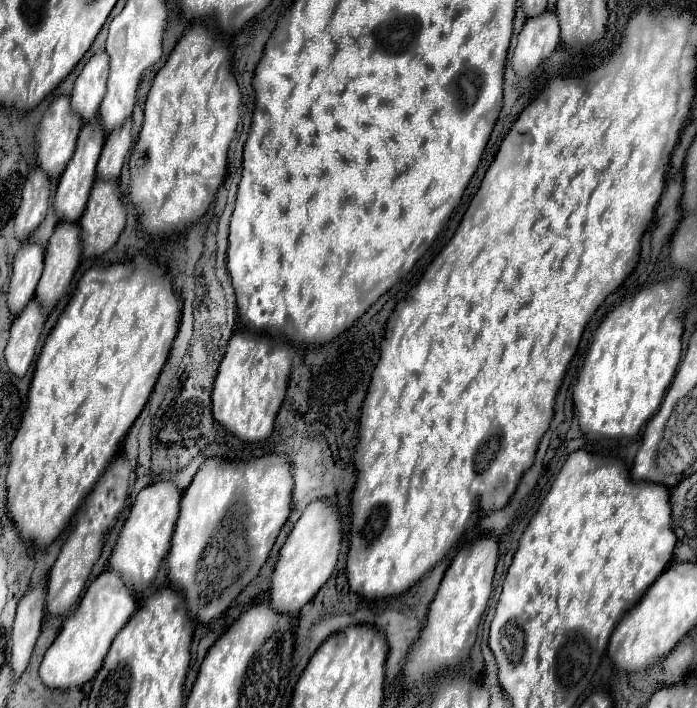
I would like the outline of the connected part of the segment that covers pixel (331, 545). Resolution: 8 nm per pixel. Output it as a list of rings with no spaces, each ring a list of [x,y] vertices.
[[[314,501],[310,503],[302,517],[296,521],[294,529],[290,531],[284,547],[280,549],[280,559],[272,573],[272,587],[270,587],[270,605],[284,615],[298,615],[300,609],[314,599],[318,589],[328,581],[332,575],[338,553],[340,553],[342,533],[340,533],[340,519],[332,509],[330,501]]]

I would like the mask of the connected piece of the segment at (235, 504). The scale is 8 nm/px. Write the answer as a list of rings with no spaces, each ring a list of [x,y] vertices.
[[[264,455],[248,463],[208,459],[180,503],[180,517],[166,557],[170,583],[186,597],[198,623],[220,617],[260,573],[290,515],[292,473],[288,455]]]

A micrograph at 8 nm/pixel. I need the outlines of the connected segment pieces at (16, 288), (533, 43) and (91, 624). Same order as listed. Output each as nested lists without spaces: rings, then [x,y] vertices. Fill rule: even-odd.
[[[24,243],[16,253],[10,289],[8,289],[8,309],[12,317],[20,315],[28,301],[34,299],[34,289],[44,269],[44,249],[38,243]]]
[[[546,11],[538,17],[532,17],[524,23],[524,29],[518,35],[518,43],[512,55],[512,67],[520,79],[530,77],[536,67],[548,59],[560,41],[558,17],[552,11]]]
[[[104,571],[102,575],[98,575],[86,589],[78,609],[64,621],[62,631],[44,655],[44,661],[40,665],[40,679],[44,681],[44,685],[50,689],[68,691],[92,681],[104,663],[114,637],[128,623],[134,611],[136,599],[132,595],[132,589],[118,577],[118,573]]]

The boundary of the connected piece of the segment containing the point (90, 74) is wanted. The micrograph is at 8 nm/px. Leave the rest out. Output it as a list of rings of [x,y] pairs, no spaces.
[[[100,51],[94,53],[80,71],[70,97],[74,113],[78,113],[84,123],[98,115],[100,103],[106,93],[106,81],[108,81],[108,53]]]

